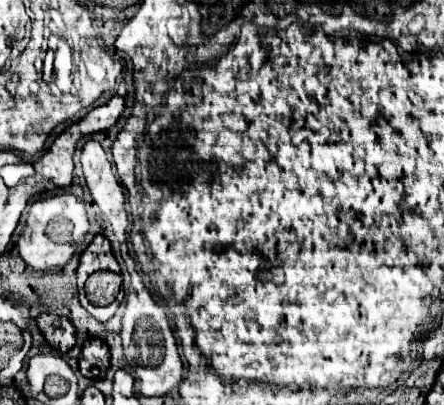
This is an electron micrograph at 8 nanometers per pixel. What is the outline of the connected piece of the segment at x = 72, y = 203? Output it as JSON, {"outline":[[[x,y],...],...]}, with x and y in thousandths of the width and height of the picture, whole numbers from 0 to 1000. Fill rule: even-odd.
{"outline":[[[122,481],[108,491],[86,491],[68,506],[59,560],[41,590],[41,625],[63,659],[77,669],[113,669],[140,659],[167,630],[176,600],[198,570],[198,536],[185,501],[167,481]]]}

